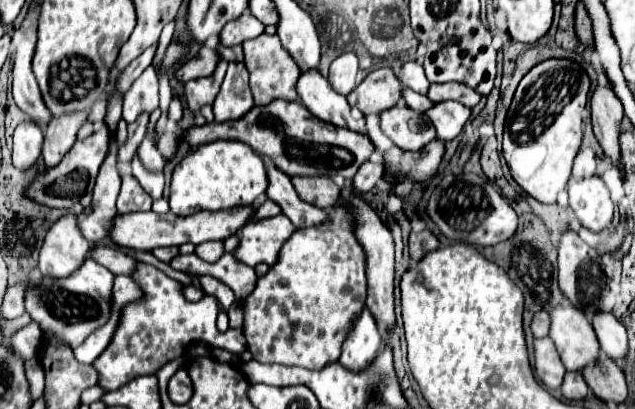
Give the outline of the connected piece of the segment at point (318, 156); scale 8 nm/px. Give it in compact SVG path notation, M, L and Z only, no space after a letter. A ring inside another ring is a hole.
M274 100L268 106L254 106L240 120L192 126L180 134L180 142L190 144L192 148L208 144L212 140L240 140L258 154L268 156L274 166L288 176L342 174L346 180L352 180L360 164L366 162L374 150L374 144L366 136L322 122L320 118L312 116L306 106L290 100Z

